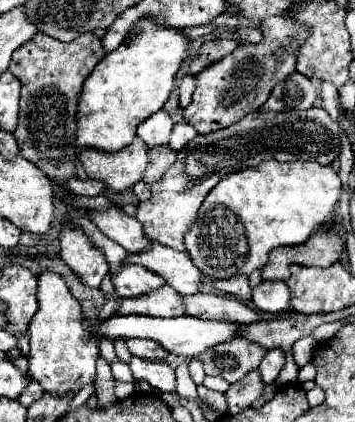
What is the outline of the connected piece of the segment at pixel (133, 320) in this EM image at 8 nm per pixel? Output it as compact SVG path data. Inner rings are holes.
M113 315L107 321L103 321L97 329L97 335L105 335L109 339L115 337L141 337L141 339L153 339L157 341L163 349L177 353L181 357L197 357L201 353L205 353L207 349L223 343L223 341L231 341L241 333L241 325L233 323L233 321L215 321L215 319L199 319L199 317L191 317L191 315L183 315L183 317L143 317L143 315Z

